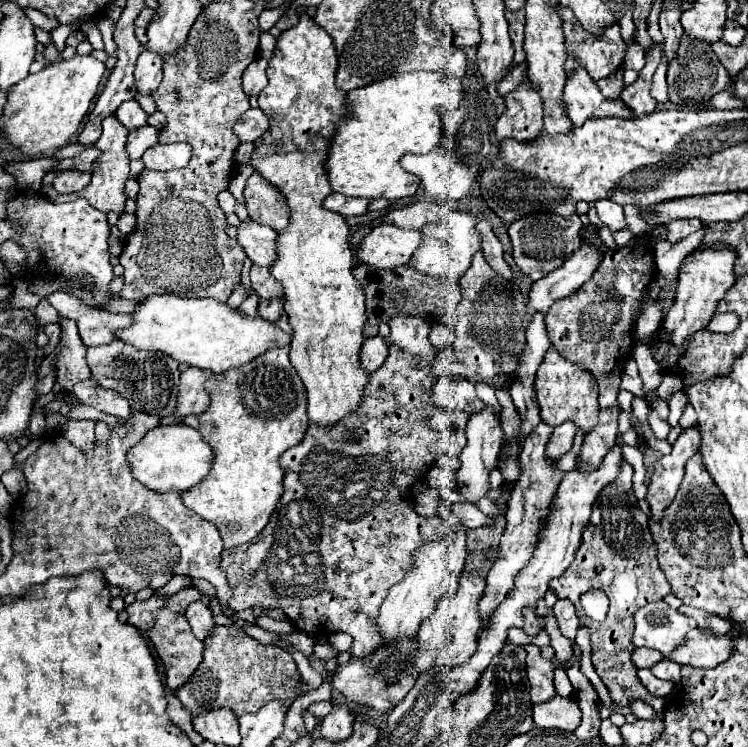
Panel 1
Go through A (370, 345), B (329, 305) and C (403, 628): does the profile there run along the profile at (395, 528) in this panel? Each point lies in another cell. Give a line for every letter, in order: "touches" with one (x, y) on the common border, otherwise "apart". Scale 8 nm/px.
A: touches (384, 362)
B: touches (347, 415)
C: touches (403, 576)

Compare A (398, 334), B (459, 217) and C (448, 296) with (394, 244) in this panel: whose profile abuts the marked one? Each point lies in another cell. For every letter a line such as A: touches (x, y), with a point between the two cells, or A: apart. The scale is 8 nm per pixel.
A: apart
B: touches (419, 247)
C: touches (383, 268)

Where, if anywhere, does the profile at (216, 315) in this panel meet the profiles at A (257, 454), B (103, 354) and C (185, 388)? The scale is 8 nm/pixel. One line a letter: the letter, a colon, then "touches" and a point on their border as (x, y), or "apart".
A: touches (252, 360)
B: touches (148, 350)
C: touches (202, 369)

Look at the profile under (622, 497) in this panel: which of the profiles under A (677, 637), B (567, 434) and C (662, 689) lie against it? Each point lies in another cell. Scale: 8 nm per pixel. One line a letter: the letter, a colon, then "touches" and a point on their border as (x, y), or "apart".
A: touches (634, 622)
B: apart
C: touches (646, 688)

